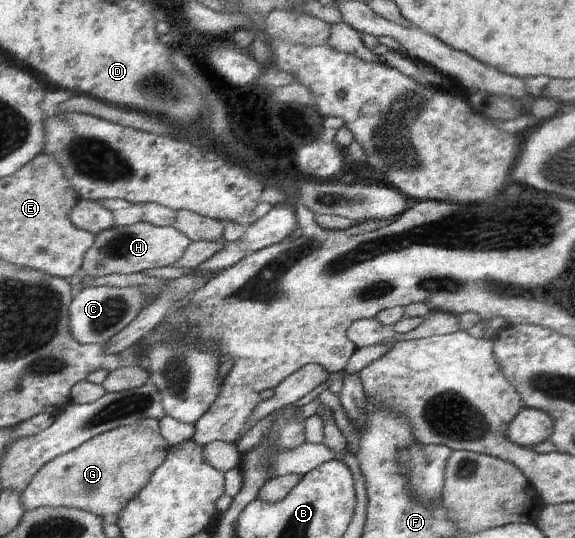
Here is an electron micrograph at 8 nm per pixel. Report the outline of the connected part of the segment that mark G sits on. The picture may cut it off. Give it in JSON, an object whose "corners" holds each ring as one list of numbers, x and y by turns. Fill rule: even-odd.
{"corners":[[142,418,135,424,118,426,98,434,96,437,86,440,76,449,55,457,34,474,19,498,26,510,44,506,78,508,99,515,105,520,113,521,122,508,146,485,150,474,165,460,169,449,169,443,161,434,159,419]]}

